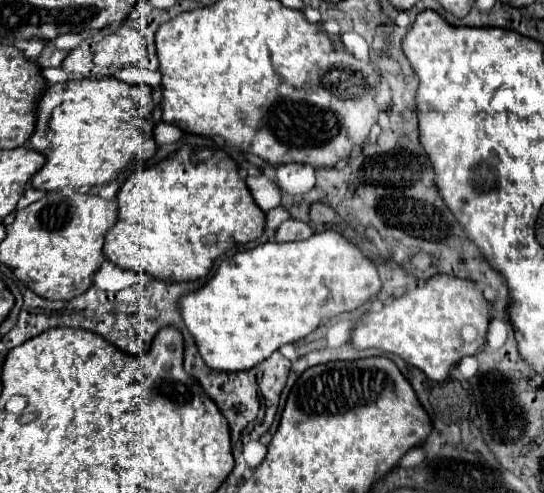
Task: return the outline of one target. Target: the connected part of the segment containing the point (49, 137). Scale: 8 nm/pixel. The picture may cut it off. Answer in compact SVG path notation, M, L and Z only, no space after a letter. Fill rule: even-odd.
M103 77L99 81L79 79L47 85L35 105L35 131L29 139L31 149L45 155L45 165L31 177L31 187L39 191L59 191L63 187L79 189L81 185L107 183L133 159L151 159L155 155L157 145L153 139L153 125L151 89L143 83L127 85L113 77Z

